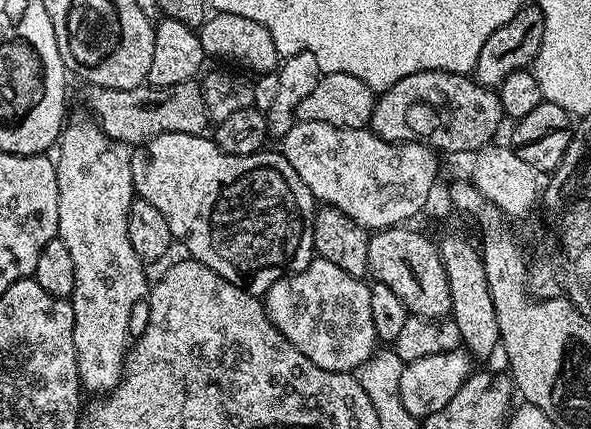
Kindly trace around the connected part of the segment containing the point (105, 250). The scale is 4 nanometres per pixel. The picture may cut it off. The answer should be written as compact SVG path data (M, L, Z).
M91 118L84 119L81 123L69 122L64 130L60 132L58 140L58 152L60 156L55 156L54 162L56 172L58 173L58 236L70 249L70 258L74 261L74 289L70 296L70 302L74 309L74 349L78 357L78 373L80 374L80 386L85 392L96 391L92 393L107 393L113 391L124 376L124 360L127 359L130 350L130 338L128 339L128 330L132 327L132 310L136 306L141 306L142 300L147 296L150 290L150 279L144 276L146 264L144 260L134 253L134 245L130 245L130 233L126 229L126 217L130 213L130 205L134 198L132 189L132 151L129 144L121 143L119 139L112 139L101 129L100 124Z

